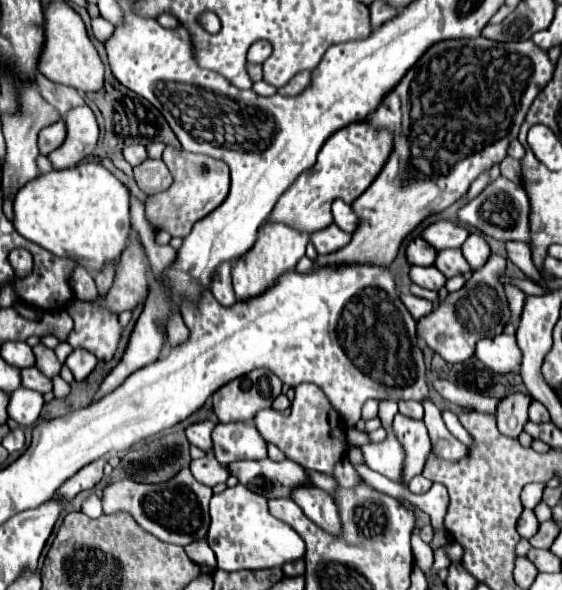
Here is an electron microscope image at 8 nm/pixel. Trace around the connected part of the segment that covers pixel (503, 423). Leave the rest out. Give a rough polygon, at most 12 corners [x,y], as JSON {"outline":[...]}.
{"outline":[[530,394],[498,402],[498,430],[518,438],[528,421]]}

